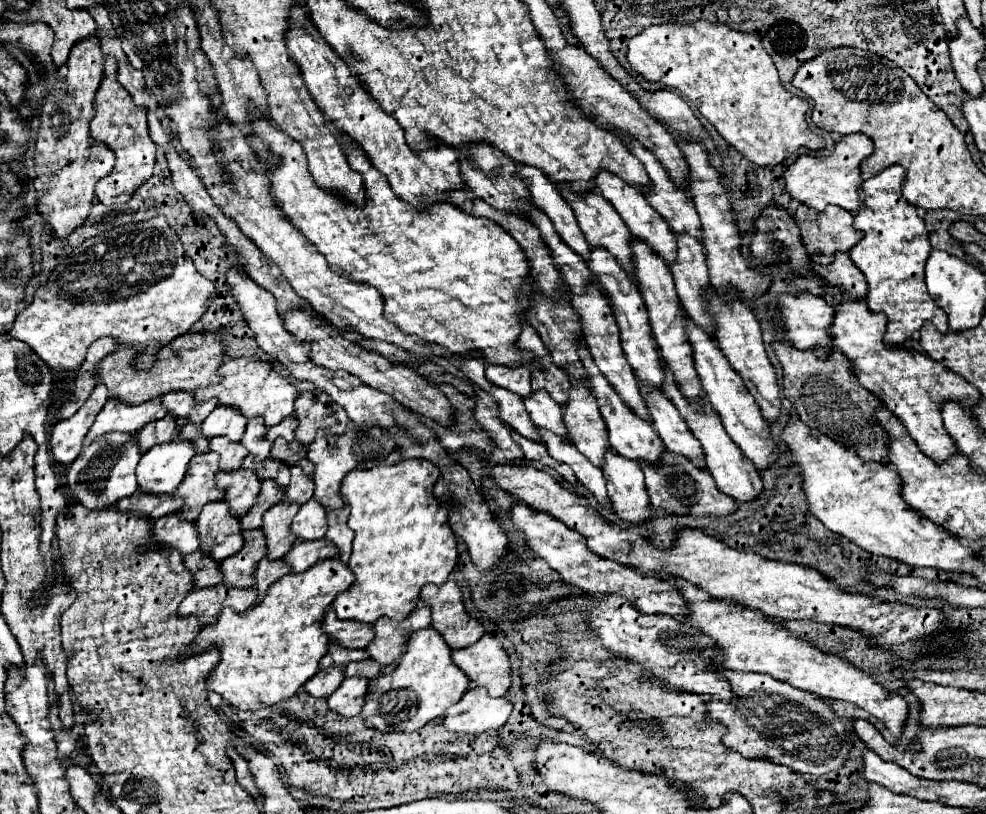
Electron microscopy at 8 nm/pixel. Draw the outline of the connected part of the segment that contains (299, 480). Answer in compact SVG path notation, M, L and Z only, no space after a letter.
M299 466L291 468L291 484L287 486L285 500L305 504L311 498L311 492L315 490L315 484L311 484L311 476L305 474Z

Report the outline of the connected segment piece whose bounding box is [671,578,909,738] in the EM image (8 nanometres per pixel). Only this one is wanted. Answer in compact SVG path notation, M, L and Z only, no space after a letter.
M671 578L671 584L675 584L681 590L691 608L691 614L685 618L685 622L703 630L717 642L717 648L725 652L719 662L723 668L771 674L775 680L783 680L795 688L815 692L821 698L851 702L879 718L895 738L903 734L909 704L901 694L883 688L869 672L859 670L845 658L821 652L811 642L803 640L799 634L779 628L781 624L777 624L769 616L763 616L761 612L753 612L749 608L731 608L731 602L715 600L707 592L695 588L691 582L679 578Z

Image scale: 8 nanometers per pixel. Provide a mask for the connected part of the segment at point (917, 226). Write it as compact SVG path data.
M895 164L863 182L865 210L857 212L853 226L865 232L865 238L849 252L855 266L859 266L867 278L869 310L883 312L889 318L885 332L885 342L889 346L903 344L927 320L933 322L939 332L949 332L945 312L935 302L931 302L925 286L925 262L931 252L929 234L917 214L917 208L903 198L903 180L905 168Z

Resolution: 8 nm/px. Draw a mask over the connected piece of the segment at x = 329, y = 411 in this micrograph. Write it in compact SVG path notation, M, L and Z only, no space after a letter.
M319 388L307 390L295 400L295 416L299 420L295 440L301 444L311 444L317 430L337 434L345 432L347 424L351 424L343 408L339 408L339 404L335 404L331 396Z

